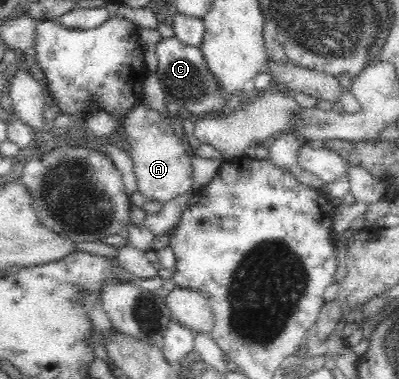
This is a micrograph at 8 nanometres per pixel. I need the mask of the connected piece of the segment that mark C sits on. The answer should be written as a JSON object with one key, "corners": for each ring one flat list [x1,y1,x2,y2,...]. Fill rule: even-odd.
{"corners":[[173,36,160,38,155,46,151,47,151,50,156,55,158,65,155,73,159,78,162,91,164,91,166,102,176,102,185,114,192,117,212,115,214,111,218,112,224,107,229,95,221,91,221,87,208,71,199,47,184,45]]}

